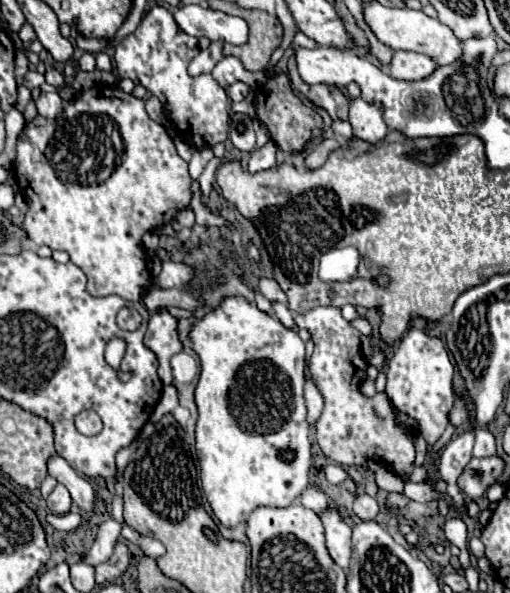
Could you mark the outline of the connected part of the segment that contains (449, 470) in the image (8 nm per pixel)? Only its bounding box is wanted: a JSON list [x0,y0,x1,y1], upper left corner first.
[440,427,474,511]

